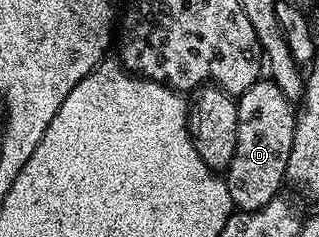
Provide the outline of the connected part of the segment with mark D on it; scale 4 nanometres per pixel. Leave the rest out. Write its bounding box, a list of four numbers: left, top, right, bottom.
[223,81,297,211]

